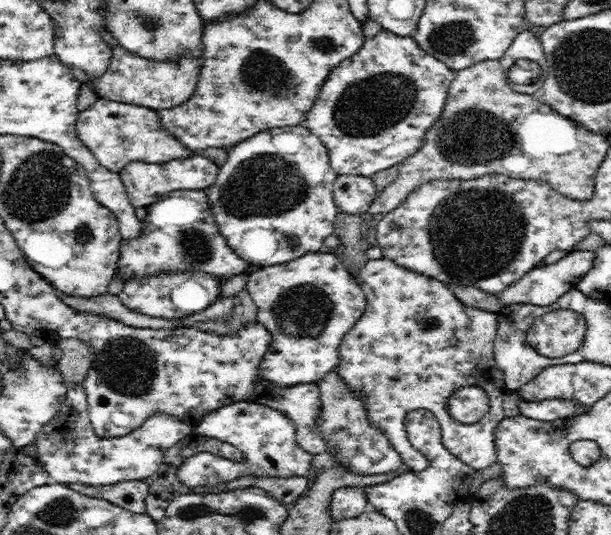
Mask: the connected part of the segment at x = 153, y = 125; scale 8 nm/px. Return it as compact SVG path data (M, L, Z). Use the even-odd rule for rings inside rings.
M98 97L93 106L81 111L77 120L77 137L93 153L99 164L119 173L131 161L161 164L187 158L195 151L185 148L161 125L157 111L145 106L125 104Z

